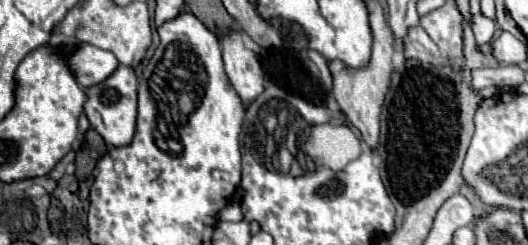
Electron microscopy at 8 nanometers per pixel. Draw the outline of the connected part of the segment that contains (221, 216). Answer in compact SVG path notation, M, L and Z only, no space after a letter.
M228 203L228 205L216 215L218 221L238 221L238 219L242 219L242 217L244 217L244 215L242 215L238 203Z

